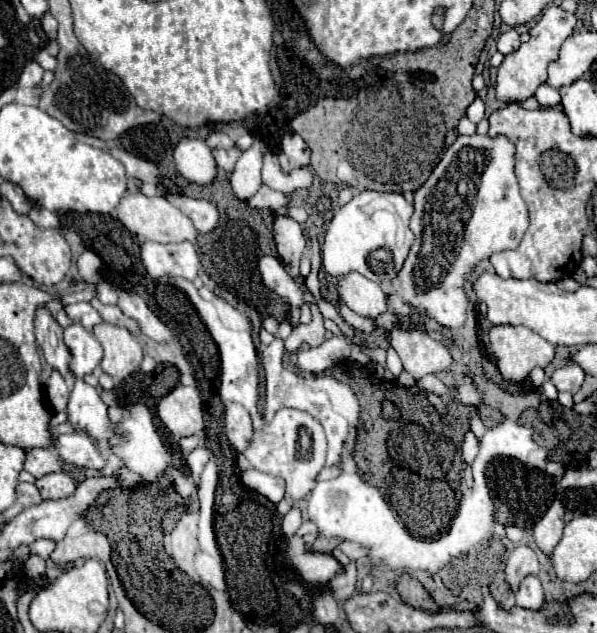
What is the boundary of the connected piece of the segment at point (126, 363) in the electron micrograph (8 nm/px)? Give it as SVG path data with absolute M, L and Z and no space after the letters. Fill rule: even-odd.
M102 322L94 328L94 336L104 348L100 366L114 380L120 382L140 368L144 350L142 344L128 330Z

